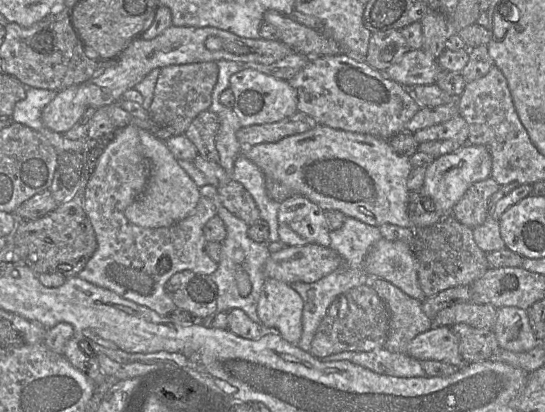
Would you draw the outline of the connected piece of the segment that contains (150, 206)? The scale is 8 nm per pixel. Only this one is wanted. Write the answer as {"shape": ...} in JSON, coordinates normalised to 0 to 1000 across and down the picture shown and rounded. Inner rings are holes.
{"shape":[[[255,313],[262,374],[275,393],[275,427],[262,471],[229,507],[231,529],[244,544],[264,553],[314,549],[343,527],[358,507],[367,459],[299,342],[272,316]]]}

